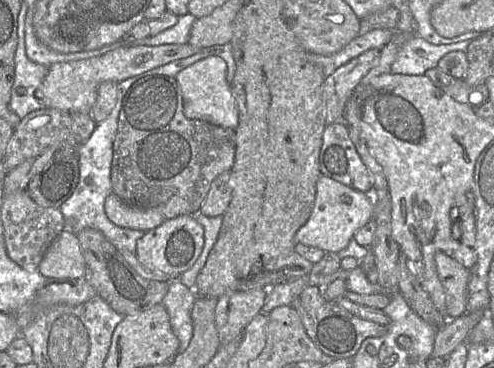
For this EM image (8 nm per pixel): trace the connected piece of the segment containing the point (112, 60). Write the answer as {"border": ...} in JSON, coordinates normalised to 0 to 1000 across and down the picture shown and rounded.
{"border":[[[383,117],[330,120],[322,125],[247,125],[204,152],[117,168],[97,182],[97,196],[71,250],[73,266],[87,274],[93,293],[111,293],[140,307],[184,307],[192,283],[200,231],[213,220],[243,223],[328,179],[358,160],[377,158],[405,133]]]}

